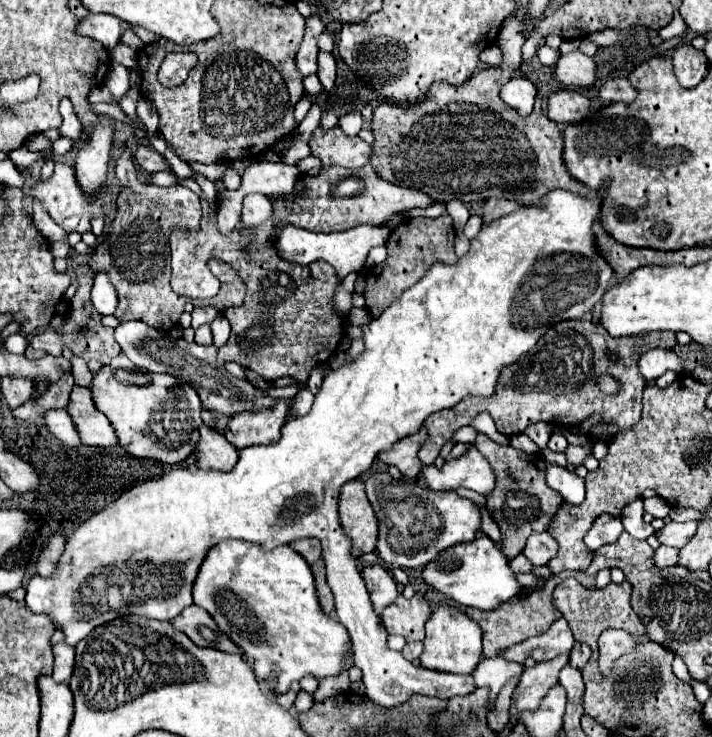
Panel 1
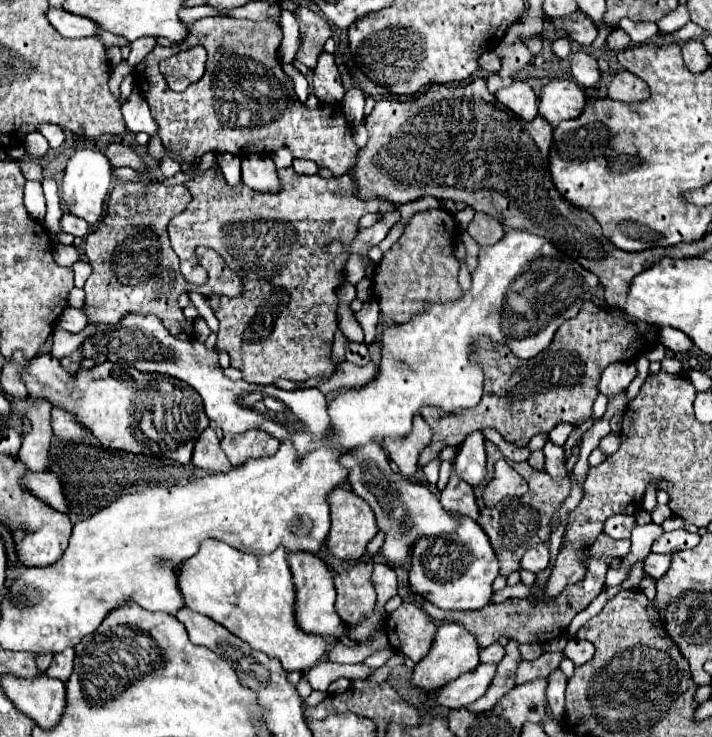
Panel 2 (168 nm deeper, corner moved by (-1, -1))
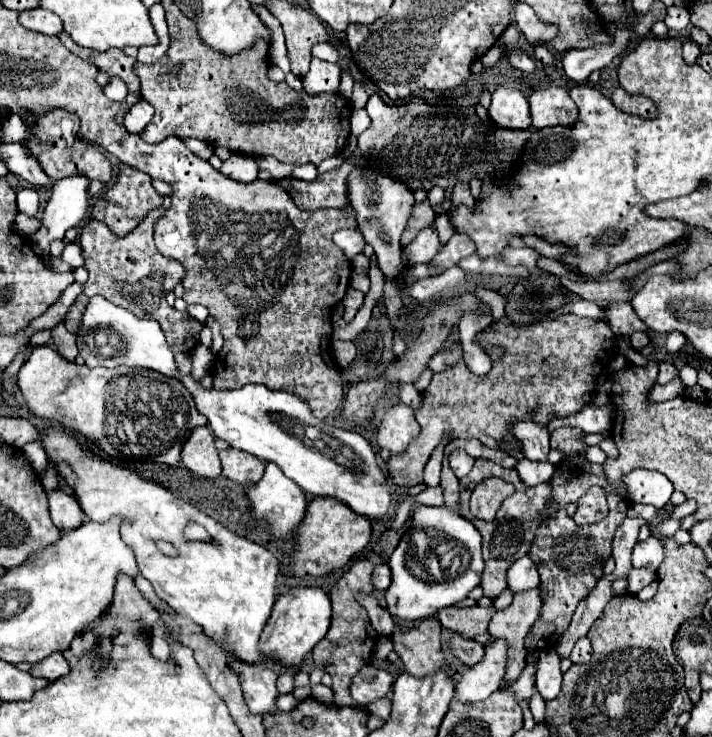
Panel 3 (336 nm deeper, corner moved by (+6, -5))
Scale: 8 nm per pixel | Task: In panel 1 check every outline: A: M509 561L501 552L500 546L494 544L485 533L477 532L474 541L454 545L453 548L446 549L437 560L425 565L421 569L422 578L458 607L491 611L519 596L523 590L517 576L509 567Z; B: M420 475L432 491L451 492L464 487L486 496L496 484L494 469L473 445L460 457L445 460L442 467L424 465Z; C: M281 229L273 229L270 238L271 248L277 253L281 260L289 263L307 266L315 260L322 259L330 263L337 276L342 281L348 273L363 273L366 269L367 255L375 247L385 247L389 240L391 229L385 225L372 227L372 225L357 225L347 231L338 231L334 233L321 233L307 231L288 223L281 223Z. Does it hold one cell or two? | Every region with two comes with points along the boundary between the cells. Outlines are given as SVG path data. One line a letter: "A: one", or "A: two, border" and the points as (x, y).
A: one
B: one
C: one

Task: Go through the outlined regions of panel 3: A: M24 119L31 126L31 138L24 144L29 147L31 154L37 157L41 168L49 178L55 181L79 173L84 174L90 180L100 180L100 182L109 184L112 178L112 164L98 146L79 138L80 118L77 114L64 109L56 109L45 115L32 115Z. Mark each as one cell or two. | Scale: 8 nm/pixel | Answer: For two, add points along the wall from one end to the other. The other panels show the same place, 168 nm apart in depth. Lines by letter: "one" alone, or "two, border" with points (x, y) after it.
A: one

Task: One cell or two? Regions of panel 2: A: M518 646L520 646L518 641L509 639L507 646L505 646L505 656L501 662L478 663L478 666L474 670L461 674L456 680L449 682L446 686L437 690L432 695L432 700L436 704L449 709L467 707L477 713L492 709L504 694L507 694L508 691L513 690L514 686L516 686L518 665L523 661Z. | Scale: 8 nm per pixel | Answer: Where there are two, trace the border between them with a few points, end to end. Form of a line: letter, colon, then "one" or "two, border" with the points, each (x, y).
A: two, border (497, 663), (495, 674), (485, 692), (466, 706)

